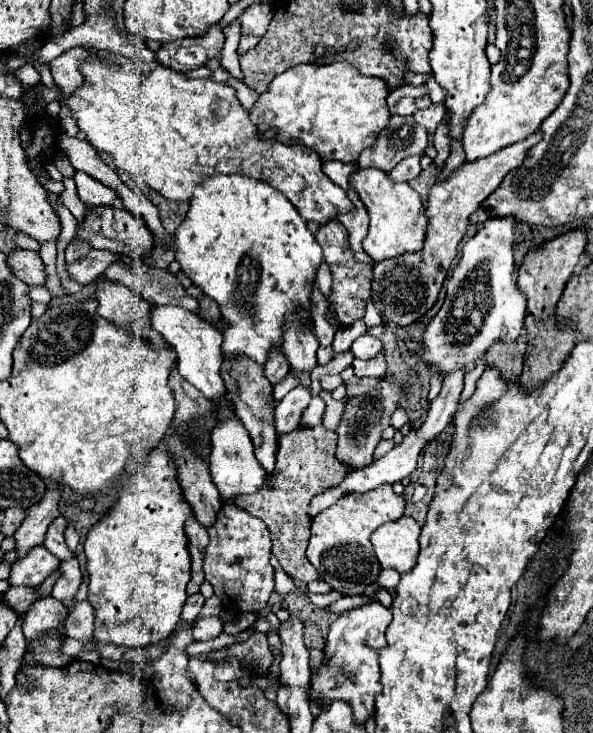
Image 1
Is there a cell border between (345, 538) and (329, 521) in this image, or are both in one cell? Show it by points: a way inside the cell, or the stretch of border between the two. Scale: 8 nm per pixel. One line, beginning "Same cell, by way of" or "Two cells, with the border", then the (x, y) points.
Same cell, by way of (337, 528)

